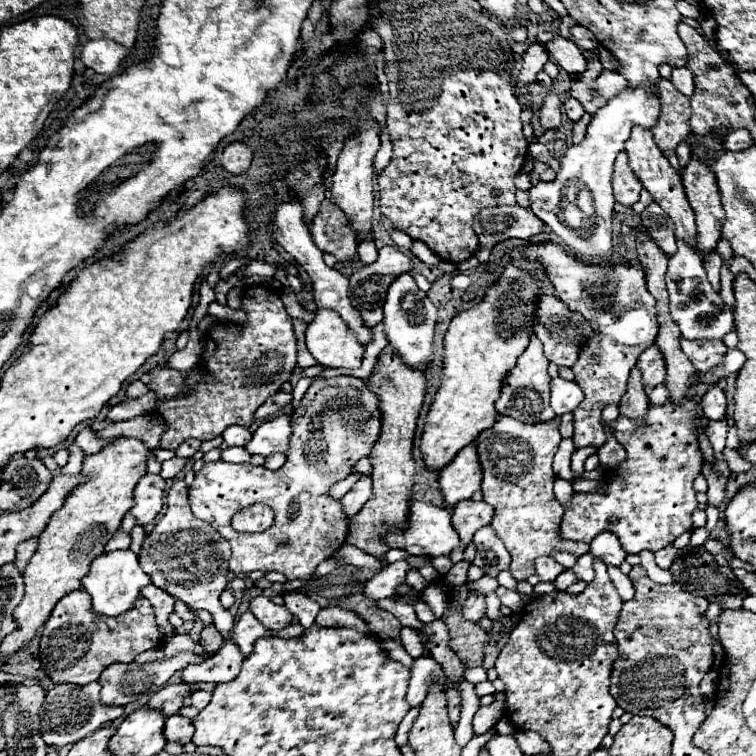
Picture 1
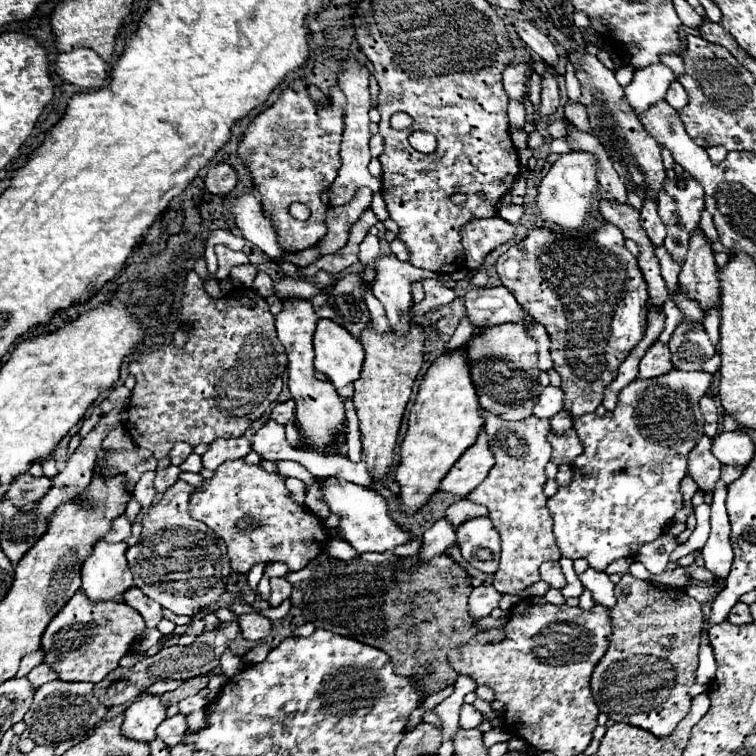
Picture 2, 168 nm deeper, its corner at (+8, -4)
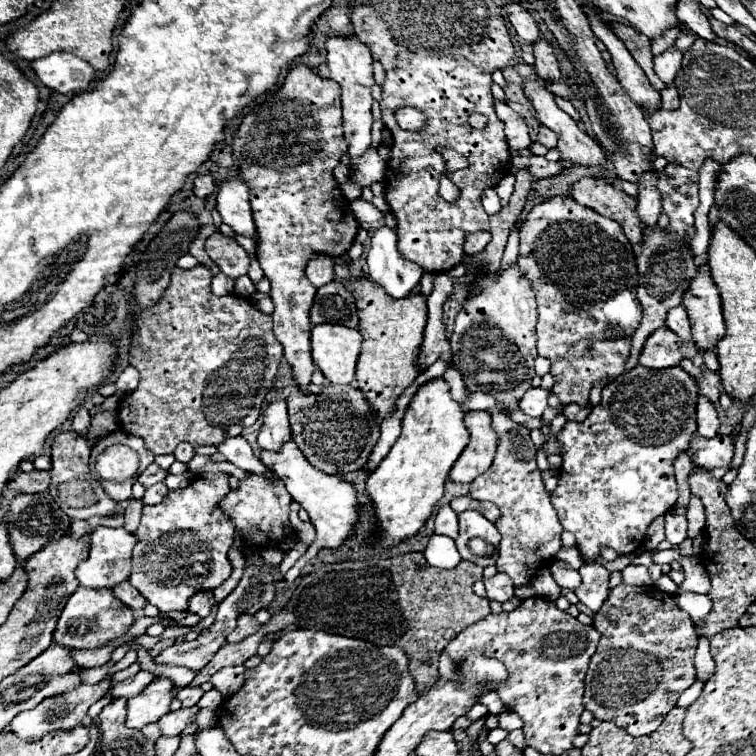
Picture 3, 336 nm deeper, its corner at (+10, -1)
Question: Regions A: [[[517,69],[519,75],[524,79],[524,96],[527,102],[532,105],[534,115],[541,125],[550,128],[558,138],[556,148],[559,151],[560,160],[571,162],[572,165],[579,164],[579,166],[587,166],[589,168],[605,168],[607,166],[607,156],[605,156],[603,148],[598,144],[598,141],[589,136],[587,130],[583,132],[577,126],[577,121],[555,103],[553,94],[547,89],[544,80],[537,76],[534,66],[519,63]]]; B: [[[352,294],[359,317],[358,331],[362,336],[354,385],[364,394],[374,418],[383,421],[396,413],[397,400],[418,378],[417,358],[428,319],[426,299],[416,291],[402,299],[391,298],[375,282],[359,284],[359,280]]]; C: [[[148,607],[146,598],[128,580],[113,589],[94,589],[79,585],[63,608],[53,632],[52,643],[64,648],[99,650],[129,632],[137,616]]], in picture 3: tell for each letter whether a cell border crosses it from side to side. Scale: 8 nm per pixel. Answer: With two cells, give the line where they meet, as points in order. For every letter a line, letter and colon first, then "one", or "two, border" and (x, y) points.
A: one
B: one
C: two, border (112, 589), (112, 593), (136, 616)

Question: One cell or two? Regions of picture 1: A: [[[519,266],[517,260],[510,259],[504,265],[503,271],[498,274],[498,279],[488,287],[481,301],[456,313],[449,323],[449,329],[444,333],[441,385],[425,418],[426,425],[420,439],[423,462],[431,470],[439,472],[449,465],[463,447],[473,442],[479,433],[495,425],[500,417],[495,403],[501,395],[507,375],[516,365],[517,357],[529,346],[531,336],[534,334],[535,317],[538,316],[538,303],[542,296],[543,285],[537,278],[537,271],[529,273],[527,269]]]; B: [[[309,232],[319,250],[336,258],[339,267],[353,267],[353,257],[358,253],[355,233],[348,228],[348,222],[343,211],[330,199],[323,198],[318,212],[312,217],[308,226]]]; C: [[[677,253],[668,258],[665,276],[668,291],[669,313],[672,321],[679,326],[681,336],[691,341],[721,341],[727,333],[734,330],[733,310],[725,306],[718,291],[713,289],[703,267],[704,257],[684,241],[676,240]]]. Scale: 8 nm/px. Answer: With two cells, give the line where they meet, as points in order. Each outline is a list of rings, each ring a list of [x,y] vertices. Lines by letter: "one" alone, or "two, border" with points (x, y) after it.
A: one
B: one
C: one

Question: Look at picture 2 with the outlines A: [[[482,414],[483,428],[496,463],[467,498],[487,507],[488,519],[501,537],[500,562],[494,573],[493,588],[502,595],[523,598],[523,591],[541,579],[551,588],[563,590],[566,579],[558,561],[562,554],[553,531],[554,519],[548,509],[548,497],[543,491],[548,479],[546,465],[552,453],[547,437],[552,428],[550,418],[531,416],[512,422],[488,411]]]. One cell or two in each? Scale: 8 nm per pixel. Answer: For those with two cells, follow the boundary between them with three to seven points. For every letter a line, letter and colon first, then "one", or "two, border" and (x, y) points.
A: two, border (557, 560), (546, 560), (540, 565), (538, 571), (541, 578)

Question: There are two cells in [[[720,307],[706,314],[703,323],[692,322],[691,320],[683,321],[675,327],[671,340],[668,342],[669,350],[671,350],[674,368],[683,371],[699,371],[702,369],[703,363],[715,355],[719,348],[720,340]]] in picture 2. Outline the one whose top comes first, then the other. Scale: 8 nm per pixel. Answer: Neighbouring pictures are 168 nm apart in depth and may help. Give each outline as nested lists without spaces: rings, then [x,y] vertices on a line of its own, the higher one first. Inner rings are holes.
[[[720,307],[706,314],[705,320],[703,320],[703,327],[709,335],[709,340],[712,342],[712,345],[715,346],[715,349],[719,348],[719,340],[720,340]]]
[[[685,318],[675,327],[670,339],[668,346],[674,368],[683,371],[701,370],[703,363],[717,351],[709,340],[703,324]]]

